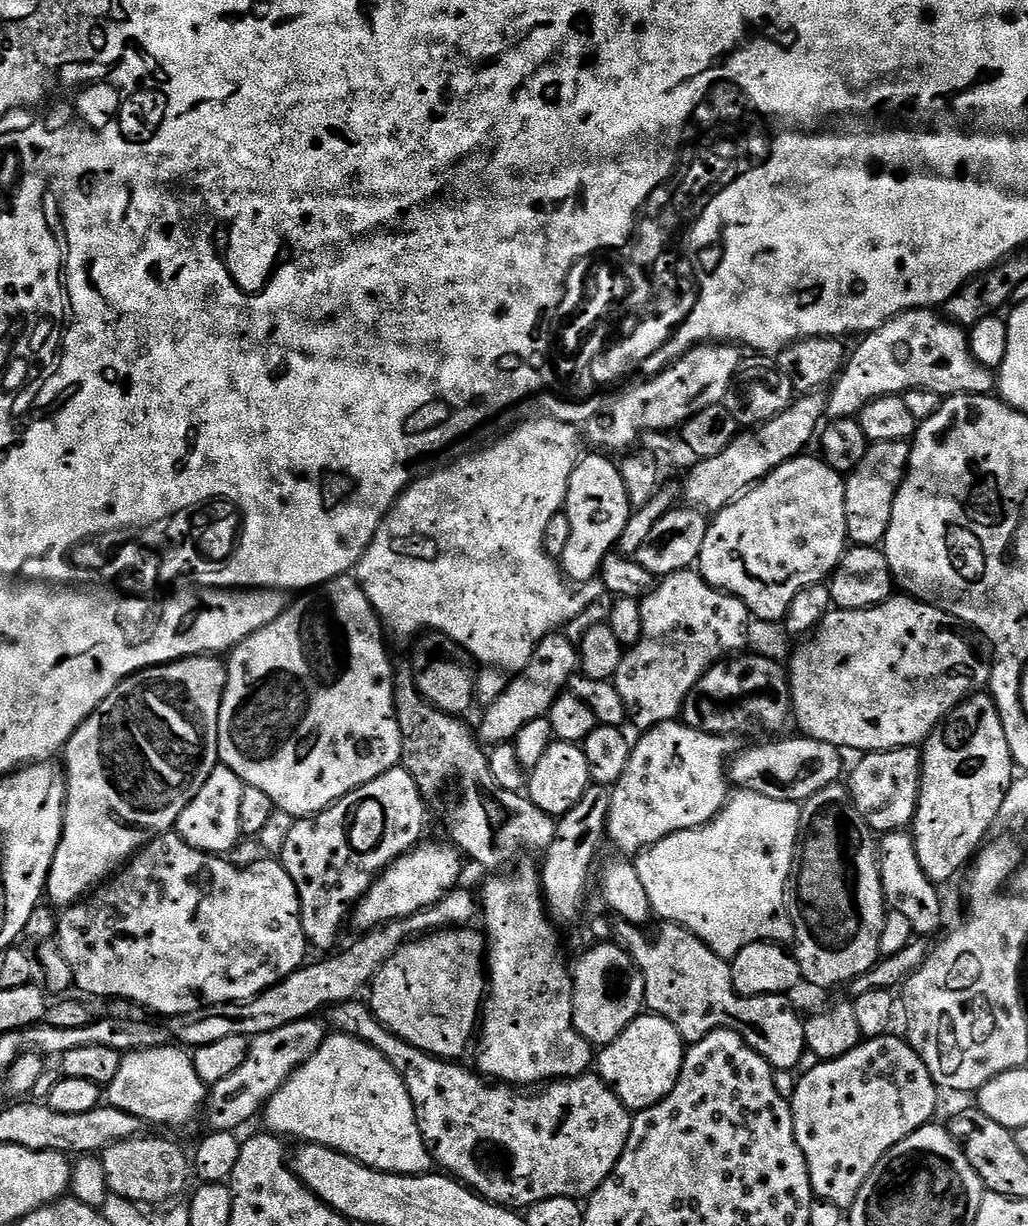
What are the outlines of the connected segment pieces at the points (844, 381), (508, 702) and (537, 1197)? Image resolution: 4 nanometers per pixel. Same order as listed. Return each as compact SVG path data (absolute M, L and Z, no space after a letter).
M915 308L898 314L893 320L887 320L882 327L867 333L861 340L864 341L853 352L851 349L843 372L836 377L827 393L827 415L833 420L851 420L859 417L861 410L871 400L883 396L899 396L910 390L930 390L941 398L947 398L965 394L984 394L991 389L988 388L991 384L993 387L993 369L982 366L974 358L968 345L968 332L931 308Z
M564 634L547 636L536 647L525 668L512 678L509 688L493 704L487 705L488 713L485 714L480 728L478 727L479 739L485 745L495 746L515 741L519 731L528 722L547 717L554 702L569 687L572 677L577 675L580 667L580 653L574 640L560 635Z
M357 998L347 1000L341 1004L334 1004L327 1009L326 1024L333 1033L341 1036L353 1036L362 1042L366 1042L370 1046L374 1046L374 1050L378 1050L378 1054L382 1054L382 1058L386 1058L386 1062L390 1062L390 1066L394 1066L394 1070L398 1070L398 1074L402 1078L402 1082L406 1086L406 1090L410 1094L410 1102L414 1106L414 1114L418 1122L418 1130L424 1139L424 1147L428 1149L428 1153L432 1155L433 1161L437 1165L441 1164L445 1173L451 1174L461 1184L472 1189L478 1196L483 1196L486 1200L491 1200L494 1204L499 1204L501 1208L510 1208L513 1210L527 1210L533 1204L549 1200L550 1198L570 1198L571 1200L583 1201L589 1196L593 1196L602 1186L602 1182L606 1182L606 1178L614 1170L614 1166L618 1166L618 1162L622 1158L622 1154L626 1150L626 1142L630 1138L630 1126L632 1125L633 1113L620 1101L608 1085L600 1079L596 1074L585 1074L575 1076L573 1080L553 1080L543 1086L537 1087L535 1090L528 1091L520 1086L511 1084L502 1084L491 1078L485 1078L475 1071L467 1072L461 1065L456 1062L446 1060L438 1060L436 1057L426 1054L422 1050L418 1050L418 1046L410 1046L408 1042L402 1038L398 1038L396 1034L390 1030L386 1030L386 1026L382 1026L382 1022L378 1022L378 1018L373 1014L371 1007L367 1003L363 1004L363 999Z

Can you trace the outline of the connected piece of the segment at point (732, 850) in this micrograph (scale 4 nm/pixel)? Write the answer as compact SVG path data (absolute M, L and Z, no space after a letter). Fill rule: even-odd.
M740 790L729 799L724 809L709 824L703 824L702 827L694 830L682 830L678 834L670 834L666 838L662 838L662 842L645 848L643 852L635 857L634 863L638 870L638 878L642 878L642 887L644 887L647 896L650 898L650 906L653 913L657 917L661 916L659 918L661 921L683 924L688 931L693 932L710 950L714 950L714 954L725 958L737 956L743 948L751 944L791 941L794 936L792 931L792 913L790 911L790 900L786 893L790 888L792 862L796 858L796 839L800 836L800 810L800 804L782 802L778 798L762 798L762 794L757 792Z

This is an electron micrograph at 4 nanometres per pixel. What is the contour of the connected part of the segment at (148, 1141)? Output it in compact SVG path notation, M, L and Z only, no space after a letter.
M141 1134L129 1140L114 1142L104 1149L99 1159L106 1170L109 1193L138 1205L162 1206L158 1204L174 1199L187 1186L188 1176L190 1180L189 1153L184 1153L174 1141L163 1140L160 1136Z

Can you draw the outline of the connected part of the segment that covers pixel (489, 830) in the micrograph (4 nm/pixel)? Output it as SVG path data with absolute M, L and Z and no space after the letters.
M397 667L394 672L394 683L396 685L394 690L396 717L398 726L402 730L400 764L414 778L414 782L418 782L418 790L425 798L438 795L451 780L456 780L457 786L460 787L460 801L457 802L456 809L448 816L448 830L452 834L451 843L467 859L469 856L474 863L489 868L487 871L492 874L515 865L521 859L519 856L523 852L543 853L554 842L556 820L542 810L538 810L538 806L534 806L534 802L529 800L527 795L502 790L502 786L494 782L494 774L490 774L488 765L488 752L482 747L477 733L473 729L471 732L463 724L465 721L461 717L446 714L435 708L433 704L426 702L420 691L416 689L411 667Z

